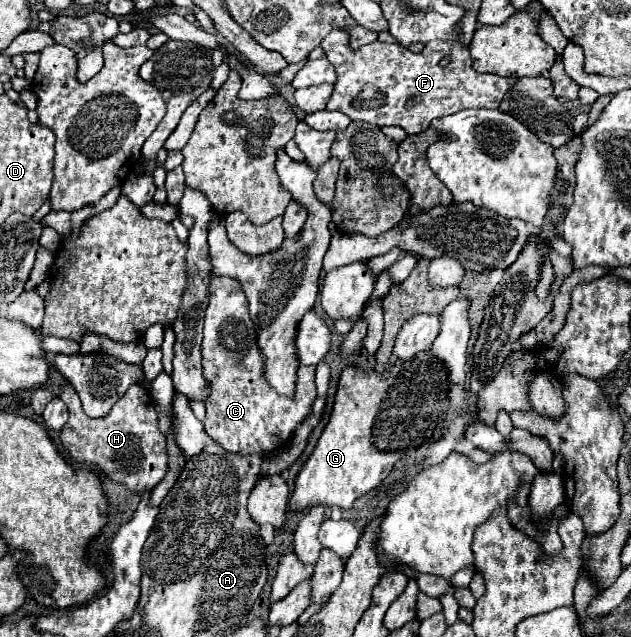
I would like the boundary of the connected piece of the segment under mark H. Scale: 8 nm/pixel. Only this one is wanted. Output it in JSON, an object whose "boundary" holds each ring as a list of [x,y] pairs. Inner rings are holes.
{"boundary":[[[65,381],[59,387],[57,397],[69,409],[69,421],[61,429],[59,439],[65,453],[75,463],[97,465],[105,473],[105,477],[127,485],[127,489],[137,495],[151,491],[163,479],[163,475],[167,475],[169,471],[167,441],[157,429],[157,413],[153,401],[141,383],[131,385],[127,393],[113,405],[113,411],[97,419],[91,419],[83,413],[79,395],[75,395],[75,389],[69,381]]]}

